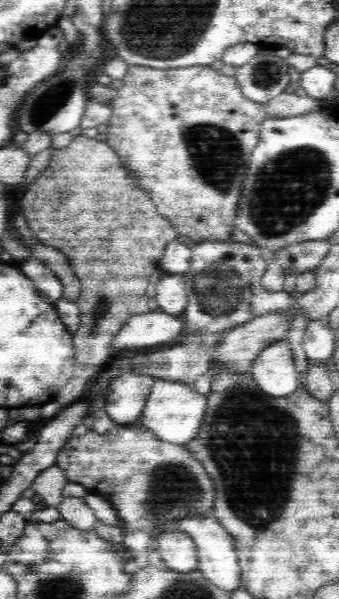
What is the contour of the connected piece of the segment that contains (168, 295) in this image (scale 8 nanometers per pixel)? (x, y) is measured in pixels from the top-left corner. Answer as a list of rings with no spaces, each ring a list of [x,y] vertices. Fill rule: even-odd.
[[[164,274],[153,286],[153,297],[159,308],[171,315],[180,316],[188,304],[187,284],[182,274]]]

